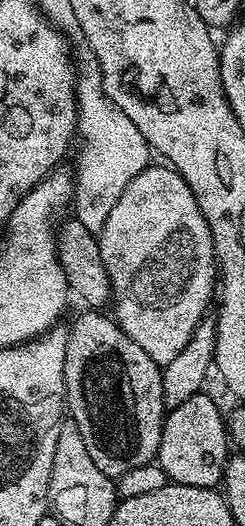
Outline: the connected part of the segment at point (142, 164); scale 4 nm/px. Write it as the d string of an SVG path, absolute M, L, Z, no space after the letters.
M88 56L84 63L79 63L76 75L76 132L78 135L78 145L76 150L76 170L74 169L74 189L72 192L71 209L76 210L75 221L82 224L90 233L99 235L101 228L106 224L106 216L110 216L110 211L114 209L114 204L118 204L118 196L142 172L150 165L150 147L148 141L134 128L134 120L110 100L110 96L105 92L102 84L102 72L95 57Z

